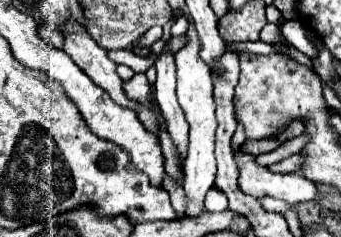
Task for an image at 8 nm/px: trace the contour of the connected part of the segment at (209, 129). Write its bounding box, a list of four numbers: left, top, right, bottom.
[175,19,217,217]

